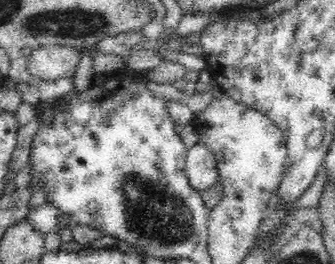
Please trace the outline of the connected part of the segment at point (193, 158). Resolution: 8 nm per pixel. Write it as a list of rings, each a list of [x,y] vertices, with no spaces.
[[[201,142],[189,149],[184,171],[190,187],[197,191],[210,189],[218,181],[217,161],[213,153]]]

